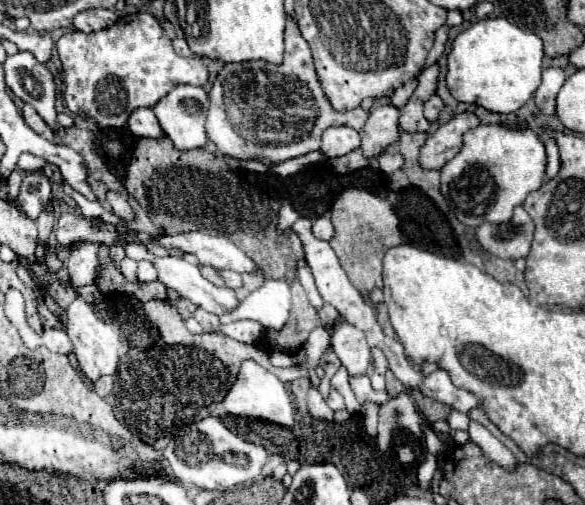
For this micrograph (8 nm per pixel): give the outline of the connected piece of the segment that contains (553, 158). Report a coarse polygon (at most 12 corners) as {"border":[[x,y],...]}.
{"border":[[547,140],[547,180],[557,176],[561,162],[557,144]]}

